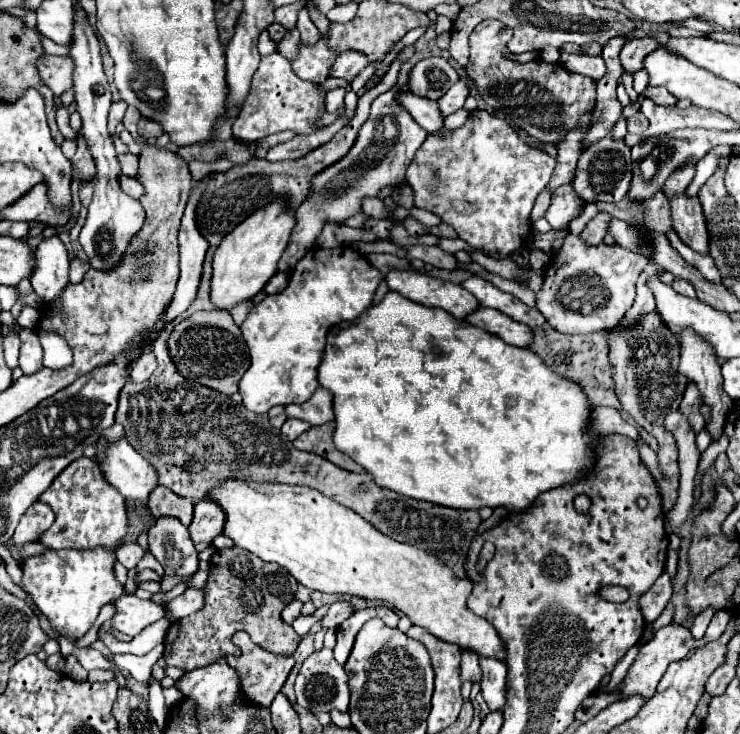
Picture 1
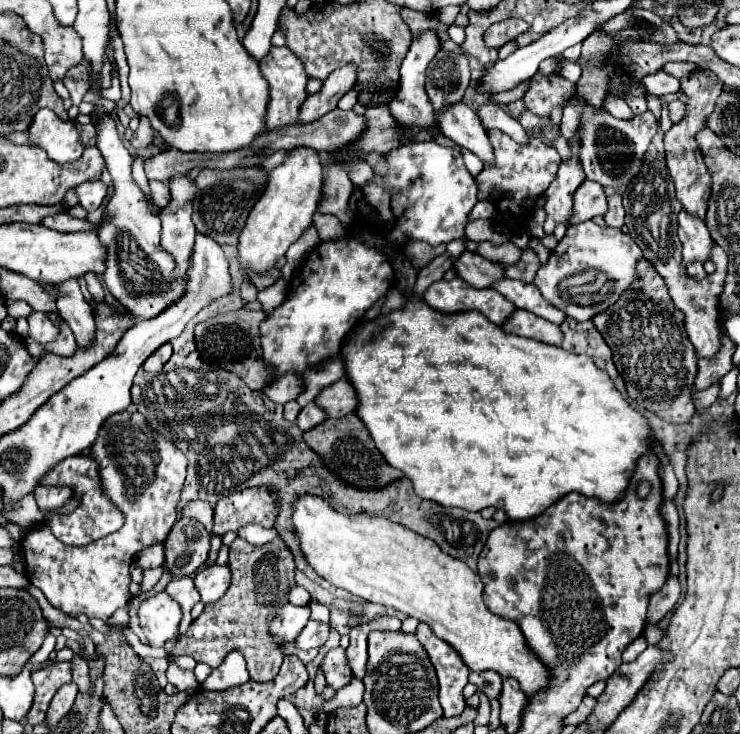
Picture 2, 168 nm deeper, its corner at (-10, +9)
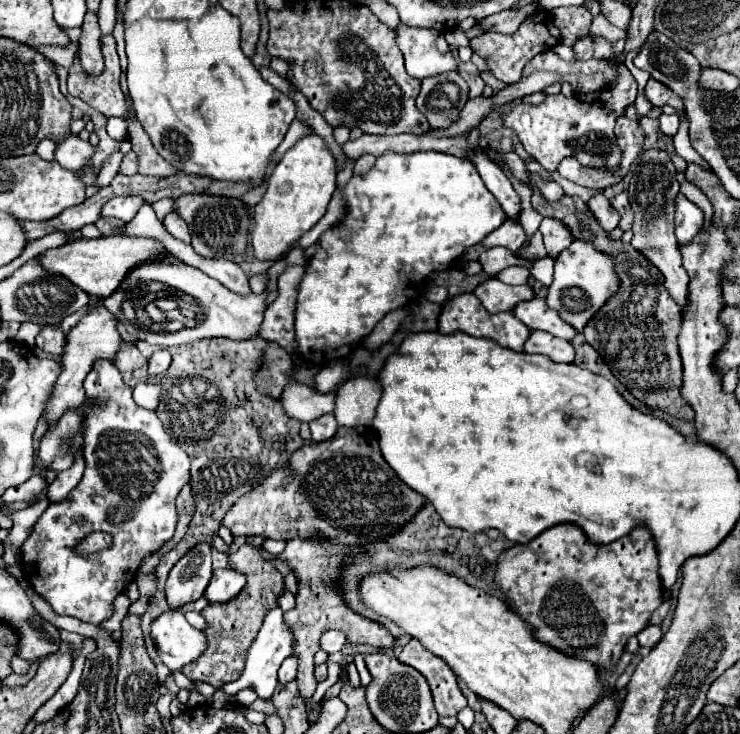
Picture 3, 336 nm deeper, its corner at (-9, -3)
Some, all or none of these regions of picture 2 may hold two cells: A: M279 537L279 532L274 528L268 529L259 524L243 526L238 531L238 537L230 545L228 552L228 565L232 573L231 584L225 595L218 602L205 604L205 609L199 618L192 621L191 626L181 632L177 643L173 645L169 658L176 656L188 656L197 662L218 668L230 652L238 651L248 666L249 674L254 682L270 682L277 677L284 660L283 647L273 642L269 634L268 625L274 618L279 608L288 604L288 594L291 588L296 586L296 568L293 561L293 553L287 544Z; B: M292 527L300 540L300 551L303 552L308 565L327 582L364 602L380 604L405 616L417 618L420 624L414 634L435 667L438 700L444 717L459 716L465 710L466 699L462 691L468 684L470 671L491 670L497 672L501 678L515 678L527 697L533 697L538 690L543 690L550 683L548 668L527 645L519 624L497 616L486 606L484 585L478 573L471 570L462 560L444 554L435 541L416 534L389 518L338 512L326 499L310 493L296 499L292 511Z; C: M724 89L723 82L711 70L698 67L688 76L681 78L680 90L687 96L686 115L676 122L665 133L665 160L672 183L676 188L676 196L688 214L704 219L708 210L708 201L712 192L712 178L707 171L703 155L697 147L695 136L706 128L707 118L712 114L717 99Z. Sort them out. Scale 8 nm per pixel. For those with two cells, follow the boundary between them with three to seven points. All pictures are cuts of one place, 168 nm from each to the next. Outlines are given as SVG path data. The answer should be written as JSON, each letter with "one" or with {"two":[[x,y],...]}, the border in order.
{"A":{"two":[[238,537],[255,544],[263,544],[276,536],[278,537]]},"B":{"two":[[420,622],[426,623],[439,638],[445,641],[470,670]]},"C":"one"}

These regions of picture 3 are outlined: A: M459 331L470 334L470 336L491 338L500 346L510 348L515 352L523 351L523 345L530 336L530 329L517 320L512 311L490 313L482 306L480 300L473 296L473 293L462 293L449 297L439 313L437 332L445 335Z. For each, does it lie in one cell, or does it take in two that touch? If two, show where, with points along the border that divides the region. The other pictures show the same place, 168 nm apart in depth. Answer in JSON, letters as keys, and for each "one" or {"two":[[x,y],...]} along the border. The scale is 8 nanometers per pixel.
{"A":"one"}

